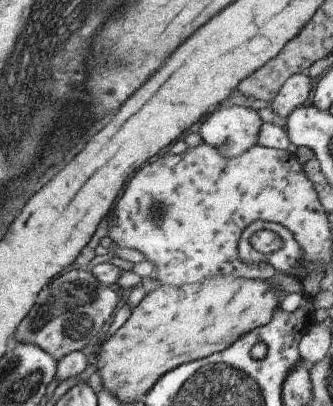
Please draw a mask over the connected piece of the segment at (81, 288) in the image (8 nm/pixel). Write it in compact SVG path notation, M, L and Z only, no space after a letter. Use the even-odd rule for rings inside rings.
M70 270L52 280L40 294L30 314L18 326L16 338L43 348L57 362L74 351L89 351L100 342L98 332L118 306L118 293L100 282L88 270ZM66 294L66 296L64 296Z

